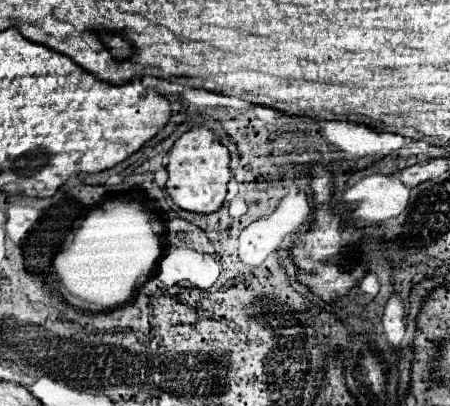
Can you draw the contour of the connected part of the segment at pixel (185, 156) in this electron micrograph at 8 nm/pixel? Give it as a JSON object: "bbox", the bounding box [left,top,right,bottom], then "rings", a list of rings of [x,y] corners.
{"bbox":[167,127,231,213],"rings":[[[193,127],[185,135],[181,135],[171,153],[169,153],[169,181],[167,181],[167,195],[173,203],[191,213],[215,213],[227,195],[227,183],[231,179],[229,169],[229,151],[219,143],[219,139],[207,127]]]}

